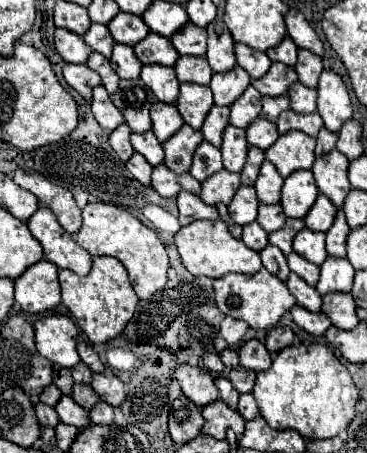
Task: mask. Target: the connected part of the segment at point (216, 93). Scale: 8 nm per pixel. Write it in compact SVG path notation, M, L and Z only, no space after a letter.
M233 67L227 73L213 73L211 77L211 91L217 105L233 105L233 101L247 89L251 83L247 71L243 67Z

